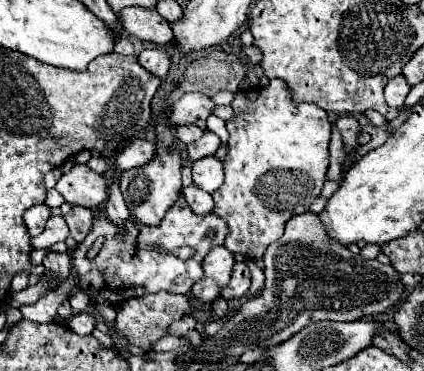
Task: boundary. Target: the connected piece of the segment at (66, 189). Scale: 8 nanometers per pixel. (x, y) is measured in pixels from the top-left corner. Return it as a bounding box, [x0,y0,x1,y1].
[55,164,109,208]

